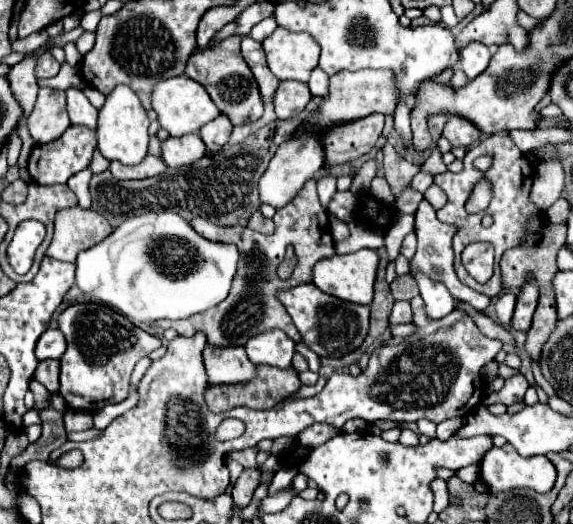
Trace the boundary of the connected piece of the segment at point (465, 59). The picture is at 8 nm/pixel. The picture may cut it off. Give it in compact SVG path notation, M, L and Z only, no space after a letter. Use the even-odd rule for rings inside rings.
M471 43L459 55L459 69L467 75L467 79L475 79L479 73L483 73L487 69L489 61L491 61L489 49L479 43Z

